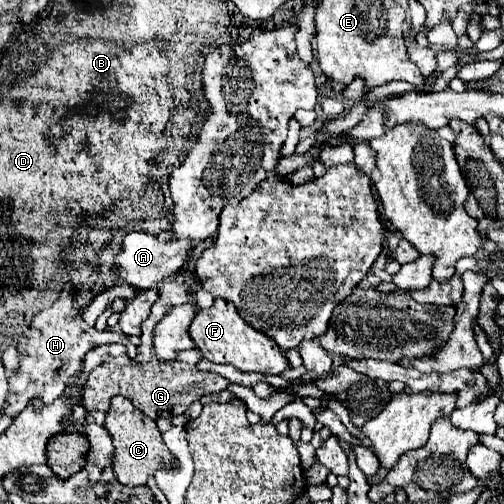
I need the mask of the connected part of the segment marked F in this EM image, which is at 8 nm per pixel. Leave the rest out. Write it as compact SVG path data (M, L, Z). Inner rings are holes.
M216 299L210 309L200 309L196 319L190 325L190 337L194 339L196 347L202 351L202 357L214 363L228 363L234 365L238 371L262 373L262 375L280 375L290 369L290 363L284 351L272 341L272 337L252 329L242 317L236 313L234 303L224 299Z

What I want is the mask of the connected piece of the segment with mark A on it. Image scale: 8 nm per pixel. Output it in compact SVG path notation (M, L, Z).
M142 231L128 233L124 239L122 251L116 255L118 277L124 283L134 285L138 289L152 289L154 285L162 283L162 279L170 279L184 267L190 247L192 247L192 241L188 241L188 239L160 241L156 235L150 235L150 233L142 233Z

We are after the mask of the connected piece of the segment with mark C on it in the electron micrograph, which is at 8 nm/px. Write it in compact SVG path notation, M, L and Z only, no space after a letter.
M116 395L110 401L110 411L106 415L106 429L112 433L112 439L114 439L114 447L116 447L114 471L122 485L140 487L140 485L146 485L148 479L158 469L176 467L176 457L166 449L166 445L162 441L162 433L156 427L156 421L142 415L126 397Z

